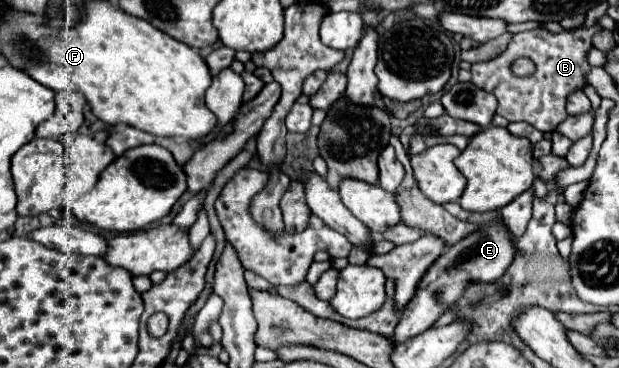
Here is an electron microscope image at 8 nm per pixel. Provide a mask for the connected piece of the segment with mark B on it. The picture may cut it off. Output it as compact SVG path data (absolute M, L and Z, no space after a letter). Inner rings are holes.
M596 23L592 27L580 27L574 31L550 33L548 29L532 29L524 33L516 33L508 43L506 51L486 63L472 65L472 83L498 99L498 115L508 121L524 121L536 127L542 133L550 133L554 125L564 121L566 99L574 91L582 91L588 87L586 75L592 65L588 63L588 53L592 51L592 37L600 33L602 27ZM516 57L530 57L536 63L536 73L524 79L518 79L510 73L510 63ZM494 65L494 67L488 67Z

